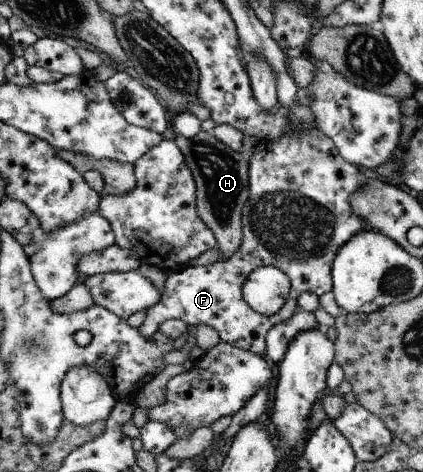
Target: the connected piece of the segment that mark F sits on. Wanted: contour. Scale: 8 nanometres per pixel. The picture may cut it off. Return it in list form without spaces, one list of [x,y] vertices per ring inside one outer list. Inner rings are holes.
[[[309,127],[308,129],[299,129],[298,132],[293,129],[286,129],[284,134],[277,139],[276,141],[267,141],[259,140],[255,143],[255,151],[251,154],[251,158],[248,161],[248,198],[245,202],[243,211],[242,211],[242,244],[237,252],[233,253],[231,257],[227,260],[220,260],[211,264],[210,266],[195,266],[188,267],[185,266],[181,268],[180,271],[176,273],[171,273],[165,282],[165,288],[163,288],[161,301],[151,309],[146,311],[146,320],[143,322],[143,325],[138,328],[140,334],[149,339],[156,331],[159,331],[159,327],[166,320],[171,319],[181,319],[183,322],[187,323],[189,327],[200,324],[205,324],[217,330],[221,341],[226,344],[238,344],[241,348],[246,349],[247,351],[252,351],[254,354],[257,354],[261,357],[266,357],[266,335],[269,333],[269,330],[273,326],[276,326],[279,322],[289,319],[293,314],[295,314],[295,308],[298,304],[298,298],[304,292],[309,292],[316,294],[318,297],[332,291],[332,265],[336,260],[337,254],[341,249],[341,246],[344,246],[350,239],[353,239],[359,232],[362,232],[365,229],[369,229],[366,226],[366,221],[363,218],[358,217],[357,214],[353,213],[352,205],[350,202],[350,195],[357,193],[366,183],[368,179],[362,175],[358,168],[354,165],[351,165],[349,162],[346,162],[336,150],[335,144],[326,136],[323,135],[315,127]],[[275,266],[279,268],[289,279],[290,279],[290,294],[288,295],[285,305],[282,307],[282,310],[279,310],[276,314],[272,316],[264,316],[254,312],[242,298],[242,287],[243,284],[247,281],[249,274],[252,274],[256,269],[260,267]]]

